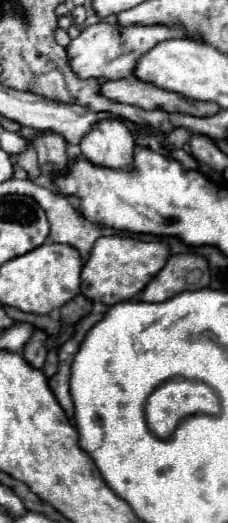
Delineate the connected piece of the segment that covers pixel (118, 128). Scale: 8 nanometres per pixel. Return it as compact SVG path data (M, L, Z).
M103 120L81 140L83 158L91 164L111 170L131 170L135 142L121 120Z

